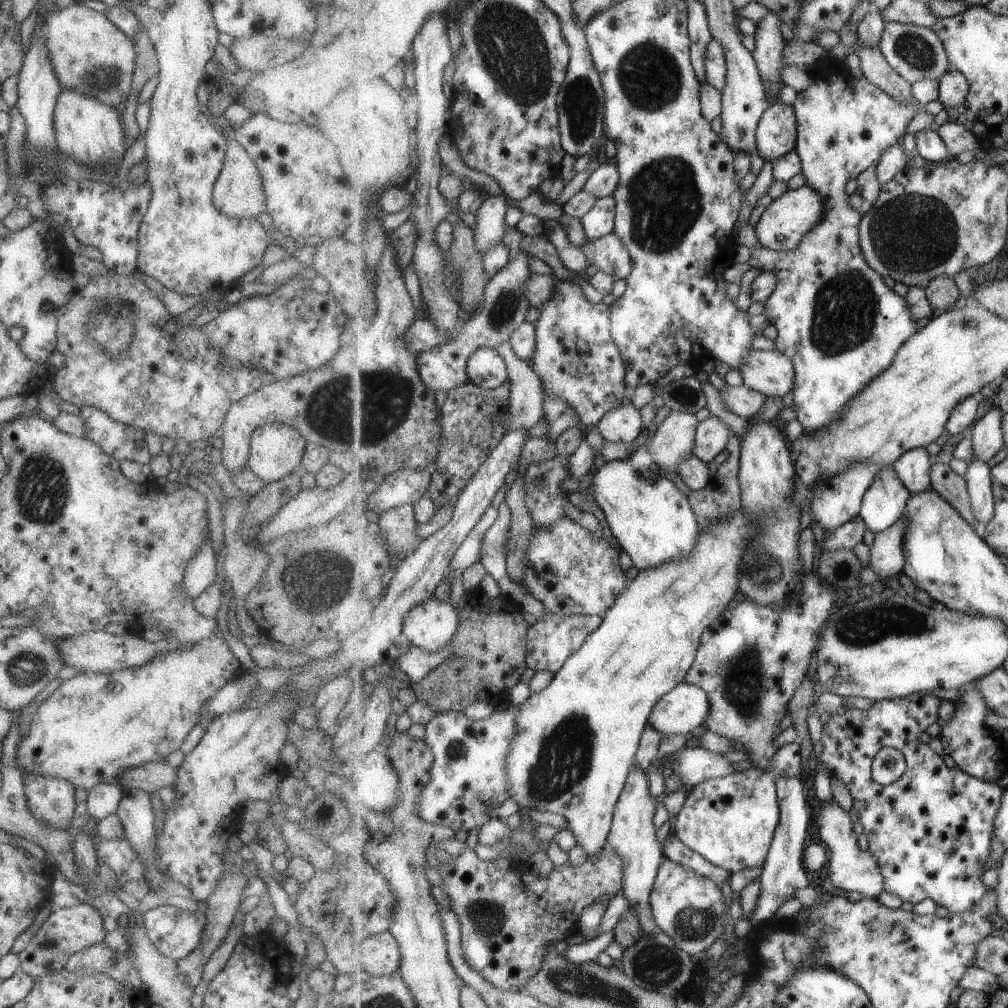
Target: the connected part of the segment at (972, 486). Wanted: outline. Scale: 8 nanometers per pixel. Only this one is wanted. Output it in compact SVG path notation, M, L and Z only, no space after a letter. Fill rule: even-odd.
M975 460L970 463L965 476L972 496L973 512L983 525L993 520L996 511L991 469L983 460Z

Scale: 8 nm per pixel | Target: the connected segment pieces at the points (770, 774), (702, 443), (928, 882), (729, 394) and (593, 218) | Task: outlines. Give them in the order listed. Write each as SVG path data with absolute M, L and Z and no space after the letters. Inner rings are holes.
M795 740L780 747L777 758L773 760L773 768L763 770L751 766L727 776L699 782L685 797L683 807L675 817L675 836L705 860L731 874L764 866L780 823L777 780L783 776L799 777L803 768L801 760L801 746Z
M714 415L701 421L696 434L694 456L703 462L711 462L717 454L728 448L731 432L725 421Z
M915 693L893 700L874 701L869 710L847 708L845 712L831 715L822 727L819 760L825 764L830 777L841 780L849 790L853 811L860 817L869 842L869 852L877 857L884 872L885 891L915 904L931 898L938 907L957 914L976 907L989 889L981 876L992 847L994 822L1005 788L979 780L959 768L949 768L931 746L919 740L931 724L938 723L942 701L935 694ZM885 747L900 750L908 764L907 772L890 785L879 784L872 776L875 755Z
M745 384L736 387L725 385L720 390L720 397L729 412L745 419L753 418L768 401L768 396Z
M614 194L598 199L595 206L581 219L587 238L599 240L615 230L617 204Z

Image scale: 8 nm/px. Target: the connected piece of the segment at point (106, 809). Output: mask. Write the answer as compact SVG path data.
M107 782L95 784L89 790L85 800L86 812L96 821L104 816L116 814L122 792L118 784L107 784Z

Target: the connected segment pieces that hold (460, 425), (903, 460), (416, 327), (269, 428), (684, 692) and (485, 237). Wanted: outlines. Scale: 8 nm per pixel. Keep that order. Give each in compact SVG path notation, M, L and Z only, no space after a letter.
M511 379L499 388L486 389L477 386L473 381L466 382L448 393L447 400L441 407L441 448L439 458L435 459L436 469L431 474L432 483L428 495L433 498L437 510L445 508L453 500L458 499L477 470L497 448L497 445L509 433L511 420L509 398L512 391Z
M917 447L906 452L892 466L912 494L919 494L932 486L931 466L933 464L935 464L935 457L929 455L925 447Z
M429 317L416 321L405 330L405 344L409 352L417 354L431 350L441 344L451 341L449 334L443 334Z
M273 423L258 426L251 435L246 467L264 483L277 482L301 466L304 441L297 430L286 424Z
M686 680L661 696L649 722L664 734L694 734L712 711L712 700L704 688Z
M486 195L483 206L475 213L475 246L481 254L489 252L489 248L495 248L495 244L503 243L505 232L508 231L505 214L509 206L509 197Z

